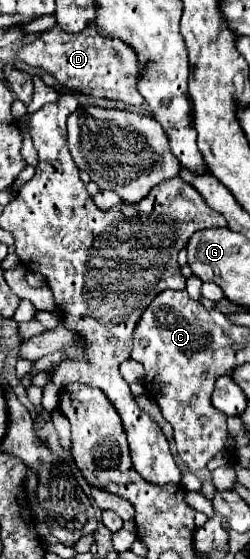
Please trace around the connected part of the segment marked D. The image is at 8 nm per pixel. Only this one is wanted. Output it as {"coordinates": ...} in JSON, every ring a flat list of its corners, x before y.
{"coordinates":[[54,25,52,29,40,33,34,41,24,43,16,51,18,61,38,67,50,73,58,85,66,87,72,93,90,95,96,99,122,101,126,105,142,107,144,97,138,93,138,55,136,51,122,43,120,39,100,37,94,25,84,27,80,33,66,33,62,27]]}

